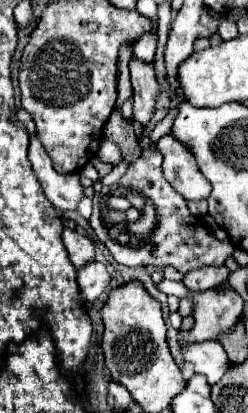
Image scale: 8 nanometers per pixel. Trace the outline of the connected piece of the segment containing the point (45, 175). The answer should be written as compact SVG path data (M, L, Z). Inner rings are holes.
M38 137L30 139L30 151L28 157L32 161L32 169L46 193L46 197L50 199L50 203L60 209L60 211L70 211L76 209L80 197L84 195L84 189L80 185L80 179L76 173L68 173L68 175L60 175L52 169L52 161L48 159L44 147L40 145Z

